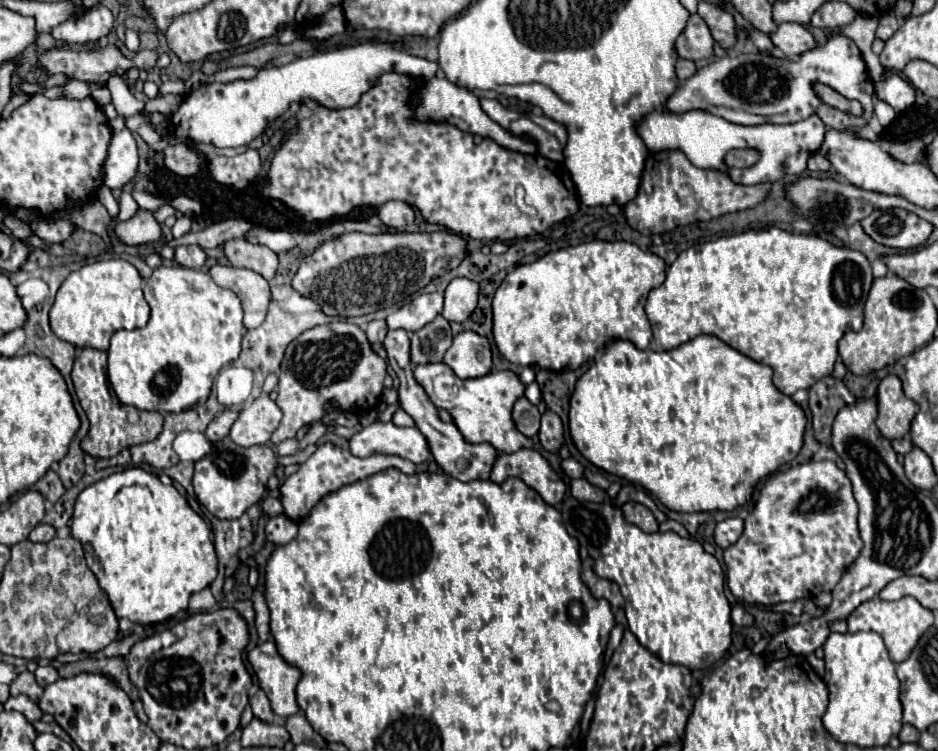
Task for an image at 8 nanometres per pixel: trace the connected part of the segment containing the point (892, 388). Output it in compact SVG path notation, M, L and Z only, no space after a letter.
M893 374L883 378L877 388L877 408L877 428L889 440L903 438L919 412L919 406L903 394L901 380Z

